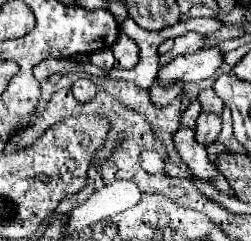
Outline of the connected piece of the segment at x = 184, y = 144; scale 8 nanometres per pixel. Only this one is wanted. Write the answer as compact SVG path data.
M180 129L180 131L176 131L176 135L172 139L174 139L174 149L176 149L178 157L188 165L192 175L196 175L204 183L216 185L216 189L220 193L224 193L228 197L234 197L234 191L228 185L226 177L222 173L218 173L218 169L208 159L206 147L198 145L194 141L194 131L192 129Z

